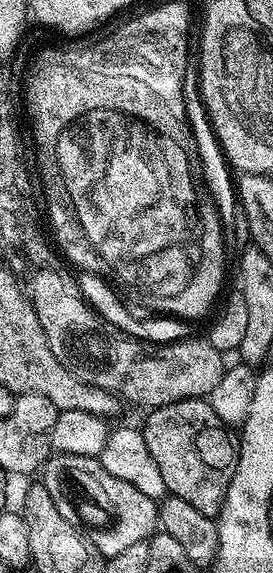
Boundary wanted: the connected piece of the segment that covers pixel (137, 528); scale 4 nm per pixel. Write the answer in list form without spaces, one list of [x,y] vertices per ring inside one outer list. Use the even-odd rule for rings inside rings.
[[[61,455],[59,461],[65,466],[69,479],[74,483],[73,495],[81,502],[81,507],[89,515],[101,514],[105,527],[91,535],[91,542],[102,556],[121,555],[130,545],[146,542],[159,527],[158,500],[139,493],[135,485],[114,477],[103,469],[100,458],[87,455]]]

